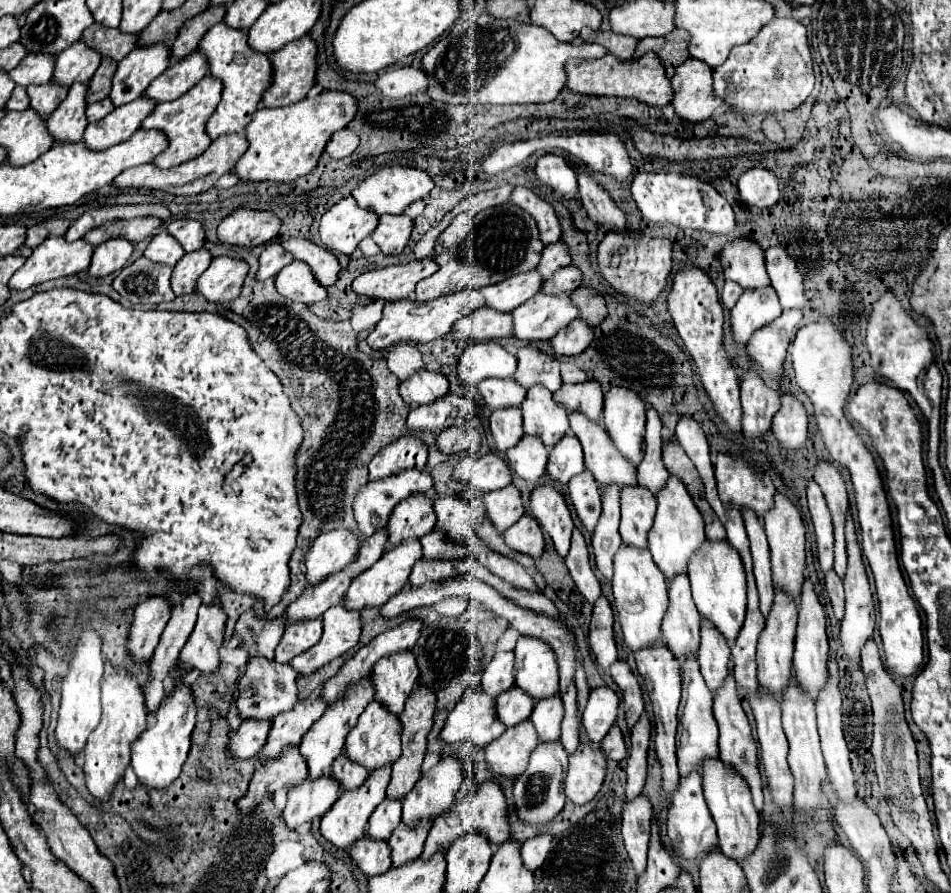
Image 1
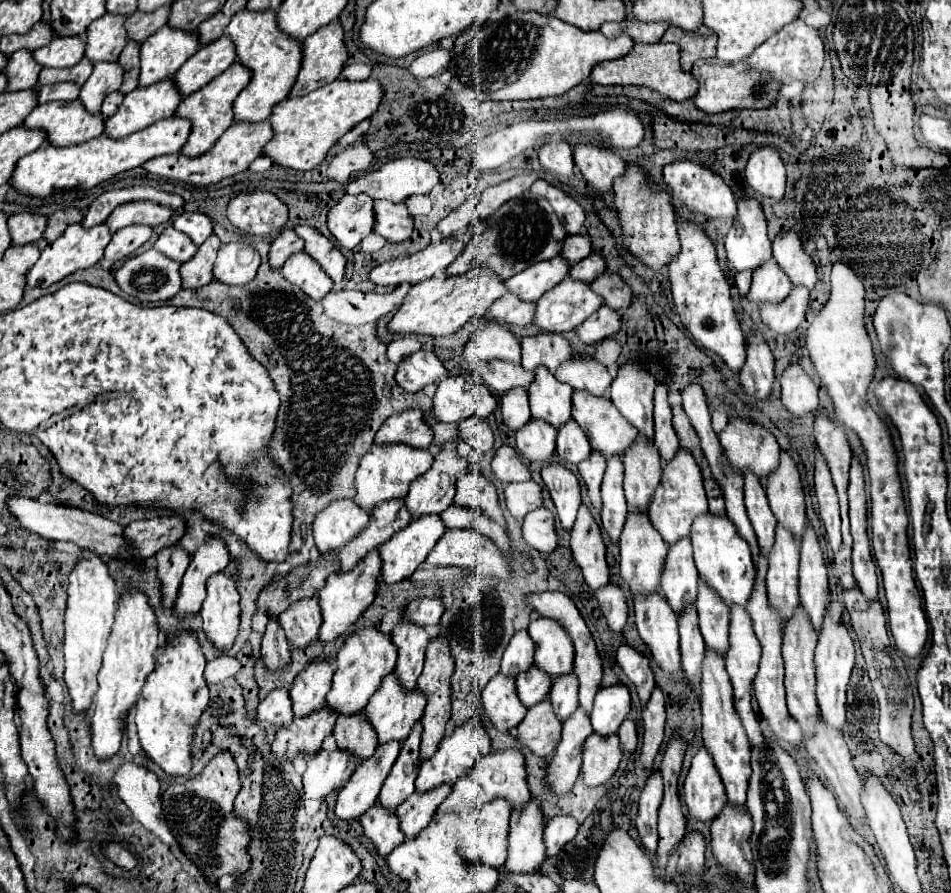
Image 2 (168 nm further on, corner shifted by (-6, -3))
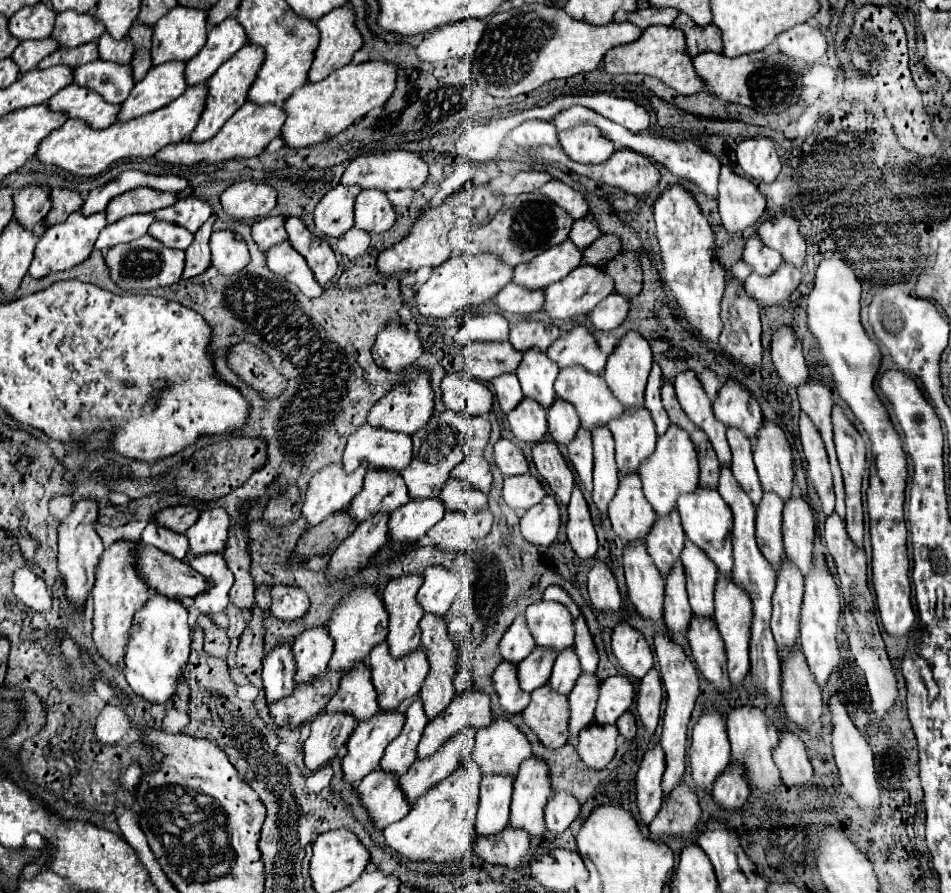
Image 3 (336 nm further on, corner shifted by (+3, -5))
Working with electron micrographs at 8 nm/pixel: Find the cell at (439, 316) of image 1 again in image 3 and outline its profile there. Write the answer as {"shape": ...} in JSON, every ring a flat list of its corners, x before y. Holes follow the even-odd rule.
{"shape":[[462,254,462,256,452,256,446,260,446,264,438,266,432,276,418,286,416,290,416,310,418,314,426,318,450,318,460,310,466,310,468,306,478,306,490,298,494,298,508,282,512,276,512,268,506,268,502,260,490,254]]}

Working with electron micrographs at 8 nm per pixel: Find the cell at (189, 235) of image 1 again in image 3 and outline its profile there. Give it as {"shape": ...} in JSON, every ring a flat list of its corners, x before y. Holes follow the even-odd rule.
{"shape":[[184,198,184,200,178,200,170,208,162,208,154,212,154,218,170,222,170,224,178,224,186,228,188,232,196,234,198,228,210,218,210,214,212,214,212,208,208,202,198,200,198,198]]}

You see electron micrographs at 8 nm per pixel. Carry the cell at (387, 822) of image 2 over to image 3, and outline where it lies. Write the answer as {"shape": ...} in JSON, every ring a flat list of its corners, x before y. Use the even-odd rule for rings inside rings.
{"shape":[[380,768,362,780,358,786,358,798,376,830,384,830,410,812,410,806,398,788,398,780,386,776]]}

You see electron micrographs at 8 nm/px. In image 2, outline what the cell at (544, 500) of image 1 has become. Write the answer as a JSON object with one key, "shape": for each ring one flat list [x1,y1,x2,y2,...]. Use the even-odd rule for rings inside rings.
{"shape":[[553,462,543,466,541,476,555,502,557,516,559,516,563,528,571,530,579,504,581,504,581,486,579,486,577,476,571,470,567,470,565,466,553,464]]}

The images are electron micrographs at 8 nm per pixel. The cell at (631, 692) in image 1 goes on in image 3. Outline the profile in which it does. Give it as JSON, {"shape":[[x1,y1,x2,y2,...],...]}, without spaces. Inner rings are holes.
{"shape":[[624,622,618,624,612,634,612,652,624,674,632,680,640,680,654,662,642,634]]}

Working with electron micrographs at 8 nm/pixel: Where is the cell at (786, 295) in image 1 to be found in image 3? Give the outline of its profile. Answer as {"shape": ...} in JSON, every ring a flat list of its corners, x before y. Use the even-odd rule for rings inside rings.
{"shape":[[778,214,778,216,768,218,758,228,758,236,768,248,780,252,784,262,788,262,796,268,804,266,806,242,800,234,800,224,794,216]]}

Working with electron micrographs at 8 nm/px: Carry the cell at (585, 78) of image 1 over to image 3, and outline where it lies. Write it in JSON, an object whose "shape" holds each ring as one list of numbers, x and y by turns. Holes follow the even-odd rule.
{"shape":[[654,26,646,28,642,36,628,46,622,48,612,48,608,56,604,56,604,72,608,74,644,74,644,76,654,76,662,80,666,86,676,90,682,96,696,94,704,88,702,78,694,72,692,68,692,58,686,56,686,46,684,46,684,36,672,26]]}

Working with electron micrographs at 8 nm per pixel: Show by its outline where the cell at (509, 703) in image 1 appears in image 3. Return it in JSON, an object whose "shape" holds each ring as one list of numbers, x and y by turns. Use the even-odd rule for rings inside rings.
{"shape":[[534,648,534,652,518,664,518,682,524,692,532,692,546,684,550,680,552,664,556,656,550,656,550,652,542,652,542,648]]}

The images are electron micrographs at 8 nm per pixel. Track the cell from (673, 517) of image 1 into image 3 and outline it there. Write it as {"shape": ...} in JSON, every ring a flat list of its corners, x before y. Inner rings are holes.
{"shape":[[672,424,666,430,666,436,656,442,654,456,650,456,646,464,642,464,642,472,638,474,642,480,644,496,646,500,650,500,650,506,654,508,656,516,666,518,672,510,676,510,676,502,682,494,694,492,698,488,698,458,694,444,686,436,686,432,682,432,682,428,674,428]]}

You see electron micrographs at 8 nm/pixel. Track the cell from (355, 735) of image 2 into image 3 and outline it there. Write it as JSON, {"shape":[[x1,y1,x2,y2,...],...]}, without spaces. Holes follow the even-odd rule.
{"shape":[[362,664,362,668,354,672,354,676,346,676,346,680,340,680,340,688,334,694,334,700,330,700,330,704,326,706,326,712,328,714,350,714,358,724,370,720,378,712,378,702,374,696,374,686,370,684,370,670,366,664]]}

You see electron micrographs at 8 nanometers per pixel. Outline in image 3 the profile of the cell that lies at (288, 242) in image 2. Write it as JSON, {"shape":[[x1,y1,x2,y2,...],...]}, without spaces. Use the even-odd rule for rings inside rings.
{"shape":[[268,216,266,220,258,220,252,226,252,238,262,252,268,252,274,244,286,242,288,234,284,230,284,218,282,216]]}

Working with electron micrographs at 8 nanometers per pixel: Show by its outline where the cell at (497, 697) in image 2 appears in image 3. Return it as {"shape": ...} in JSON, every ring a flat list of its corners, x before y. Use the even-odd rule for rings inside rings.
{"shape":[[500,664,494,670,492,686,494,686,494,692,498,694,498,704,506,716,520,714,530,702,530,694,518,688,516,668,510,668,510,664]]}

